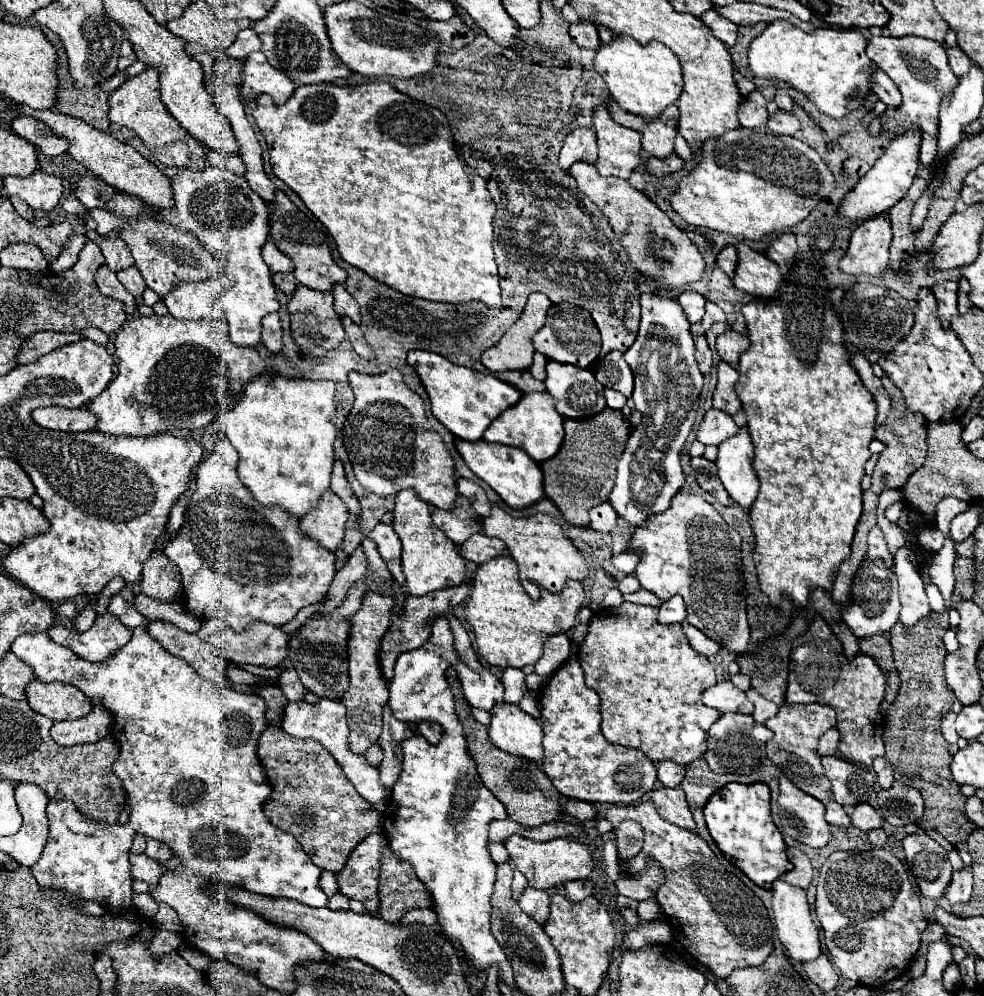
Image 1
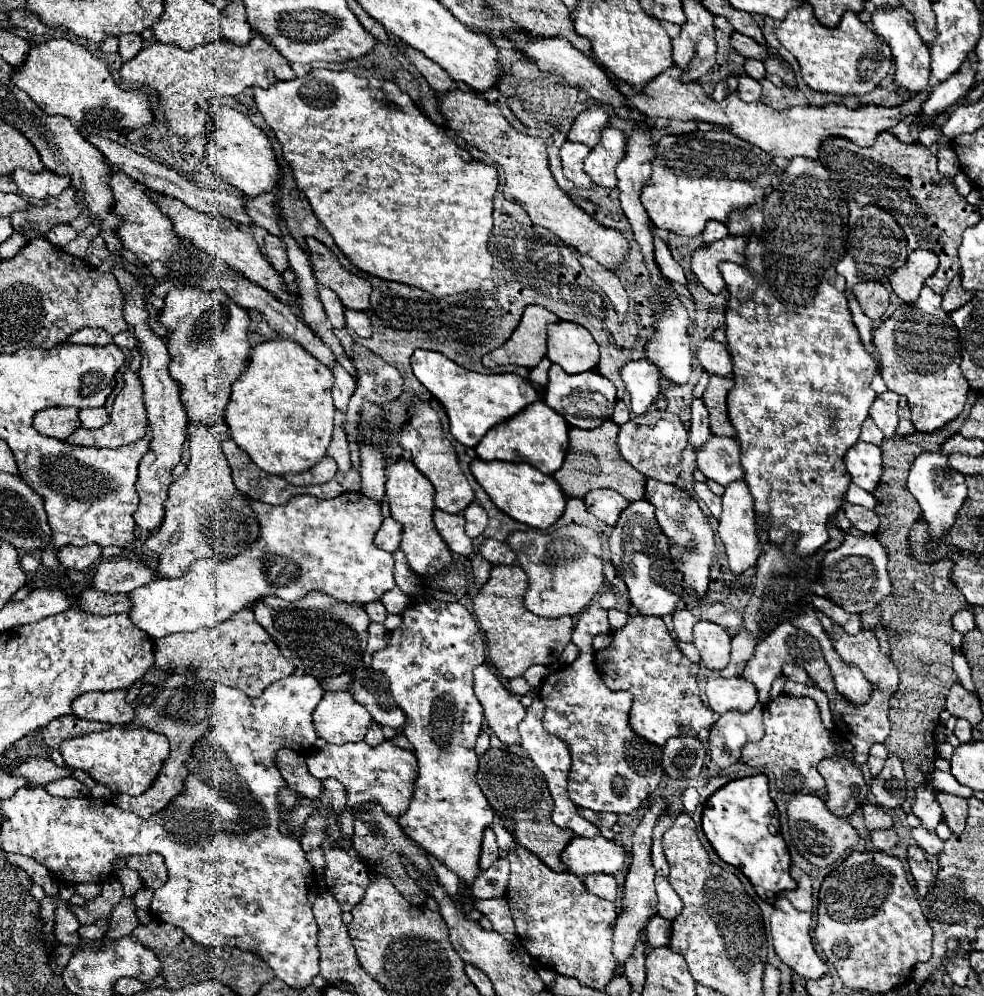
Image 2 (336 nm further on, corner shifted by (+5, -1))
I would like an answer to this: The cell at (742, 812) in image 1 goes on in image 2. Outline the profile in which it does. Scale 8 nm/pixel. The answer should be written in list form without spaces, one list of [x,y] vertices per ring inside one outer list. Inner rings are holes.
[[[764,775],[730,781],[710,795],[702,813],[702,829],[718,857],[724,863],[740,867],[758,897],[766,903],[774,903],[778,893],[796,887],[796,881],[788,873],[790,855],[780,835],[776,805],[768,795],[768,779]]]

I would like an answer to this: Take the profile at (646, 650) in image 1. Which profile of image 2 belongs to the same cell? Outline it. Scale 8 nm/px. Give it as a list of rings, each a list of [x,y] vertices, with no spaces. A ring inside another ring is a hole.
[[[630,615],[628,623],[622,629],[612,631],[612,643],[606,649],[594,653],[594,665],[608,689],[612,691],[626,689],[632,693],[634,703],[630,709],[630,727],[636,735],[650,741],[652,745],[664,747],[668,739],[682,737],[682,735],[696,737],[700,729],[710,729],[716,721],[714,711],[708,705],[704,705],[704,701],[700,699],[700,691],[696,685],[696,675],[700,667],[680,651],[678,641],[670,635],[666,623],[660,617]]]

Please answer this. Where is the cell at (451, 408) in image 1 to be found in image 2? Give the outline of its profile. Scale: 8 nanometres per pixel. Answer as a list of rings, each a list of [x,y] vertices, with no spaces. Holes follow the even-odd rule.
[[[416,349],[410,361],[416,379],[444,405],[450,419],[450,433],[466,447],[476,447],[490,427],[516,415],[520,409],[540,399],[536,389],[514,373],[480,375],[456,365],[442,353],[424,349]]]

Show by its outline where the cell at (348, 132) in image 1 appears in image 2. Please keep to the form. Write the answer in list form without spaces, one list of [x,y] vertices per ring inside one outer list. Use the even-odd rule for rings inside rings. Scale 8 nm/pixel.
[[[314,67],[304,77],[292,79],[292,81],[274,81],[268,89],[254,87],[254,101],[258,111],[262,113],[268,127],[274,131],[278,143],[282,145],[282,155],[296,179],[296,185],[300,191],[308,197],[314,215],[322,221],[322,225],[332,235],[334,243],[340,247],[340,251],[350,259],[354,267],[358,267],[364,273],[370,273],[380,279],[398,281],[404,285],[420,287],[428,291],[430,295],[442,299],[448,295],[458,295],[468,289],[484,289],[492,291],[492,255],[488,251],[488,239],[492,231],[492,199],[494,191],[498,187],[498,173],[496,167],[484,165],[480,161],[474,161],[466,149],[460,149],[438,125],[434,125],[410,99],[408,93],[404,93],[396,83],[386,81],[374,73],[366,73],[366,77],[356,75],[352,71],[332,71]]]

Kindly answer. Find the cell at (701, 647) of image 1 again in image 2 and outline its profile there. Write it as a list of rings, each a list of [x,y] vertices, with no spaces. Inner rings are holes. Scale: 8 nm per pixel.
[[[698,621],[694,625],[694,645],[708,669],[724,669],[730,661],[730,635],[716,623]]]

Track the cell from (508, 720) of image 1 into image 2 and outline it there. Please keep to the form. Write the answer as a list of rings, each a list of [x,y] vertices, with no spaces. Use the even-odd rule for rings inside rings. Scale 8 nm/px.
[[[488,665],[474,669],[474,691],[496,737],[508,747],[520,745],[518,723],[524,719],[526,709],[522,707],[518,695],[510,693]]]

